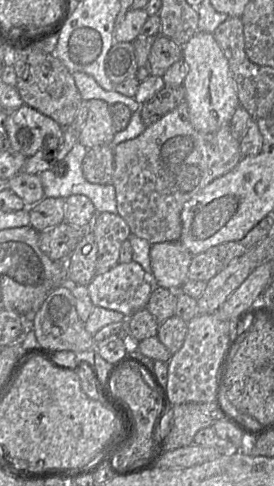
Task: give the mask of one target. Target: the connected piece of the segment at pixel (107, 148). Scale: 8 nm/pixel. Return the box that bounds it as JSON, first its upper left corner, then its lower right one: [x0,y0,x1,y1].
[82,145,114,184]

